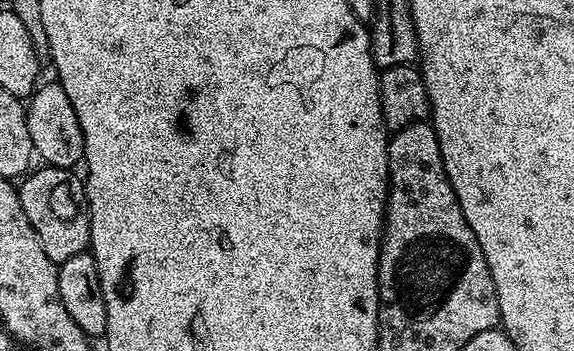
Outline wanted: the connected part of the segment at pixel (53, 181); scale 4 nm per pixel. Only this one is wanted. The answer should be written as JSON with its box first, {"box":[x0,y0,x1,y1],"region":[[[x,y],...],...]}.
{"box":[18,165,92,265],"region":[[[40,165],[34,171],[23,176],[24,184],[19,184],[18,190],[22,213],[26,213],[26,221],[30,221],[34,233],[38,233],[38,241],[46,257],[59,265],[70,261],[70,257],[85,254],[92,242],[92,234],[81,176],[76,176],[77,172],[67,167]]]}

